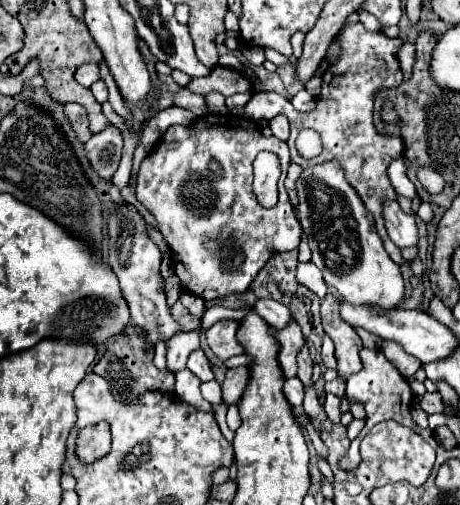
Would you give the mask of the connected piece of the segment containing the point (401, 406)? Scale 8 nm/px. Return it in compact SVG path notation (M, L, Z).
M363 348L361 350L361 360L363 360L363 370L353 374L353 378L347 380L347 400L349 402L357 402L357 404L363 404L365 412L367 412L367 418L365 418L365 428L361 432L367 434L369 428L373 428L375 424L379 424L381 420L395 420L403 426L409 426L409 428L415 428L417 424L413 422L411 418L411 412L409 412L409 404L411 404L411 388L407 384L407 380L397 372L397 368L385 358L385 354L381 350L367 350Z

